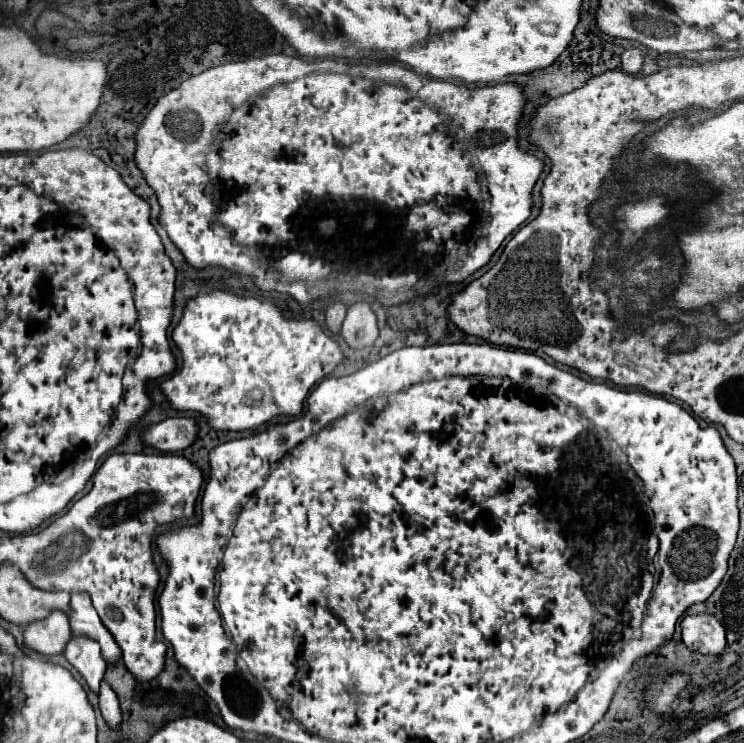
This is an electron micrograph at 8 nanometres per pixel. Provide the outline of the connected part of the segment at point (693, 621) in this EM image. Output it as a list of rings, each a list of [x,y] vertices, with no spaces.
[[[692,613],[682,619],[682,641],[690,651],[720,655],[724,651],[724,627],[710,613]]]

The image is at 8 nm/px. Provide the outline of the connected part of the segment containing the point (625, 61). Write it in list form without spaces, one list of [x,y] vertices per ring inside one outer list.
[[[636,47],[626,49],[626,51],[622,53],[622,67],[624,67],[624,71],[630,71],[630,73],[632,73],[632,71],[640,71],[642,61],[644,61],[644,55],[642,55],[642,51],[636,49]]]

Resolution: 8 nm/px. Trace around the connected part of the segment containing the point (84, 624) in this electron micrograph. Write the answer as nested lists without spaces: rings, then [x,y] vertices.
[[[84,591],[72,593],[70,607],[72,607],[72,613],[68,615],[68,619],[70,619],[72,633],[74,635],[88,635],[90,639],[98,641],[102,647],[102,655],[108,663],[112,663],[112,659],[118,659],[120,647],[114,643],[112,633],[102,625],[88,593],[84,593]]]

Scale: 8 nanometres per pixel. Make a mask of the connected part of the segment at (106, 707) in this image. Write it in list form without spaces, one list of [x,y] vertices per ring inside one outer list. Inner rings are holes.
[[[106,681],[100,683],[98,699],[100,699],[98,707],[100,707],[102,717],[106,719],[106,723],[110,727],[118,727],[120,721],[122,721],[122,713],[120,713],[120,707],[118,707],[118,697],[116,697],[116,693],[112,691],[112,687]]]

